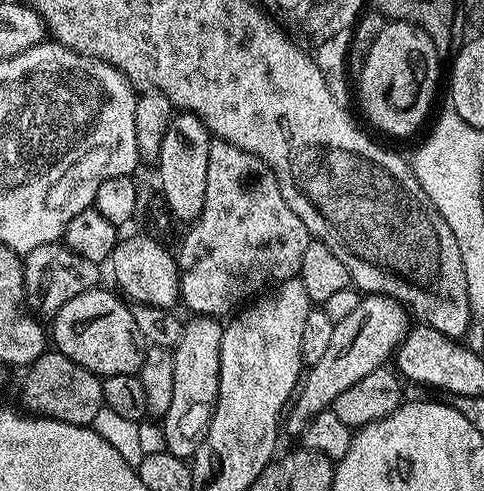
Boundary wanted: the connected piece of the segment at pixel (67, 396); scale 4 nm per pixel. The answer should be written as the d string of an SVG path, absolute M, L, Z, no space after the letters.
M45 351L32 365L27 366L24 377L24 405L29 414L49 417L71 425L91 426L94 415L104 408L102 381L96 374L78 367L66 355Z

